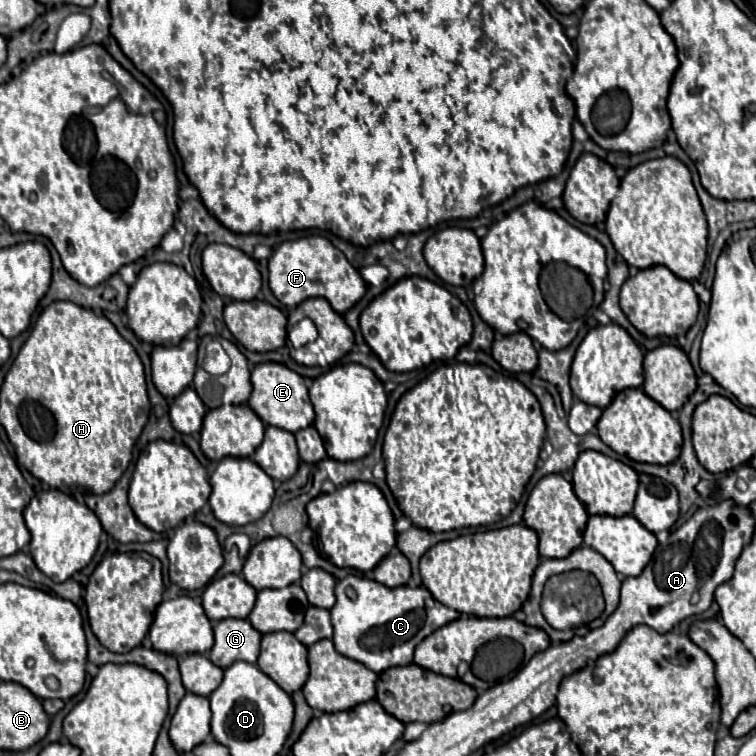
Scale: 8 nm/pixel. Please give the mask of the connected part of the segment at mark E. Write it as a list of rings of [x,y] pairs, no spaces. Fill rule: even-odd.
[[[273,361],[259,363],[251,371],[251,383],[253,383],[253,393],[247,403],[253,411],[257,411],[257,415],[265,425],[273,425],[297,433],[301,427],[309,427],[313,423],[315,411],[307,395],[305,379],[299,373],[291,371],[281,363],[273,363]]]

